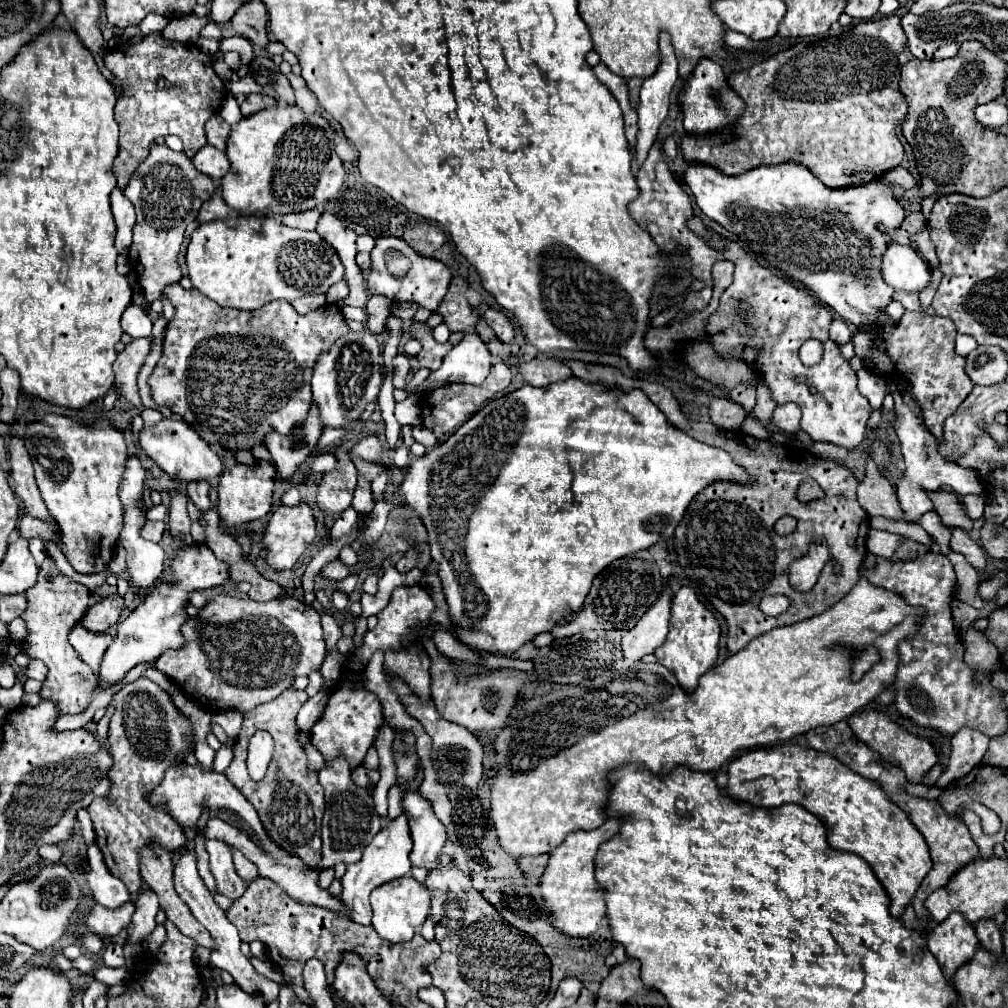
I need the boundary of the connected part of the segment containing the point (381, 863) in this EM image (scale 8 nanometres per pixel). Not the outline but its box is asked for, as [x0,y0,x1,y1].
[339,816,411,926]

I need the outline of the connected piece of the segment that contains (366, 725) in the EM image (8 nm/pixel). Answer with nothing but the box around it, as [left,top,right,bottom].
[311,680,383,768]

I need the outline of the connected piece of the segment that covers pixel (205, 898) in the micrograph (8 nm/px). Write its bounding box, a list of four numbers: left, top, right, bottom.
[173,846,279,1004]

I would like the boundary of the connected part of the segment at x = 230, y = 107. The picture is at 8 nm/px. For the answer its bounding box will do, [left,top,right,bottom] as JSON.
[219,94,243,124]

